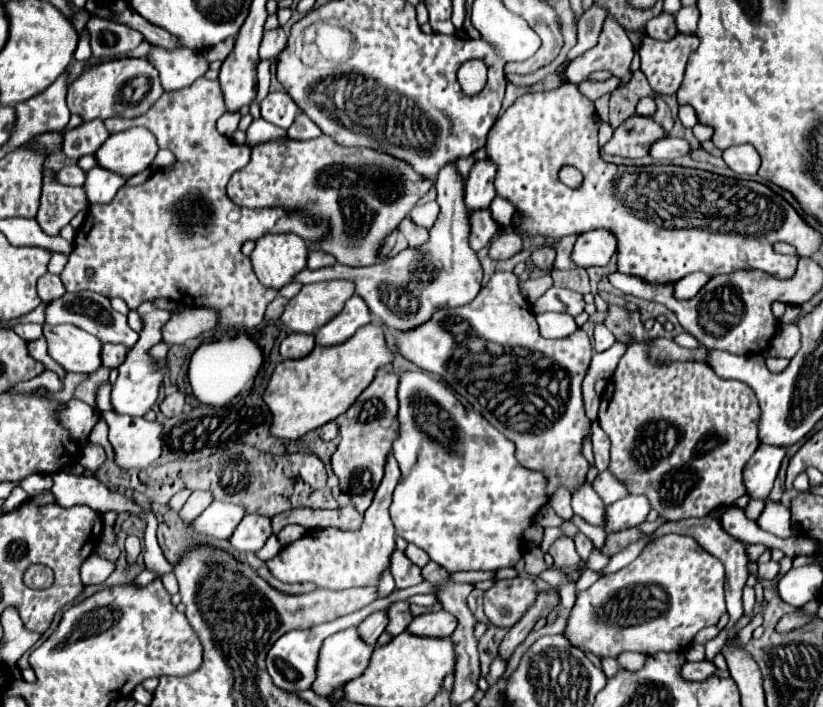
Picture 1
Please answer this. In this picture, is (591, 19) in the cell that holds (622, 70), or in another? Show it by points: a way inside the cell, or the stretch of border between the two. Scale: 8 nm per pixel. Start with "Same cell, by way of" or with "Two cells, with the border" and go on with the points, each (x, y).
Two cells, with the border (571, 60), (589, 51), (598, 43), (603, 23), (608, 15)

